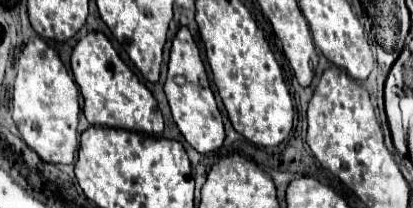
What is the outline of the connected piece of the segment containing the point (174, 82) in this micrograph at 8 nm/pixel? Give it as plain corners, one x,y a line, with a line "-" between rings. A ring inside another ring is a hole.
180,27
170,49
170,61
168,61
168,77
164,83
164,93
172,111
172,117
184,135
184,139
198,151
198,153
210,153
216,151
224,141
224,123
222,115
218,111
214,93
208,83
208,75
204,69
204,63
200,59
200,51
188,31
188,27

